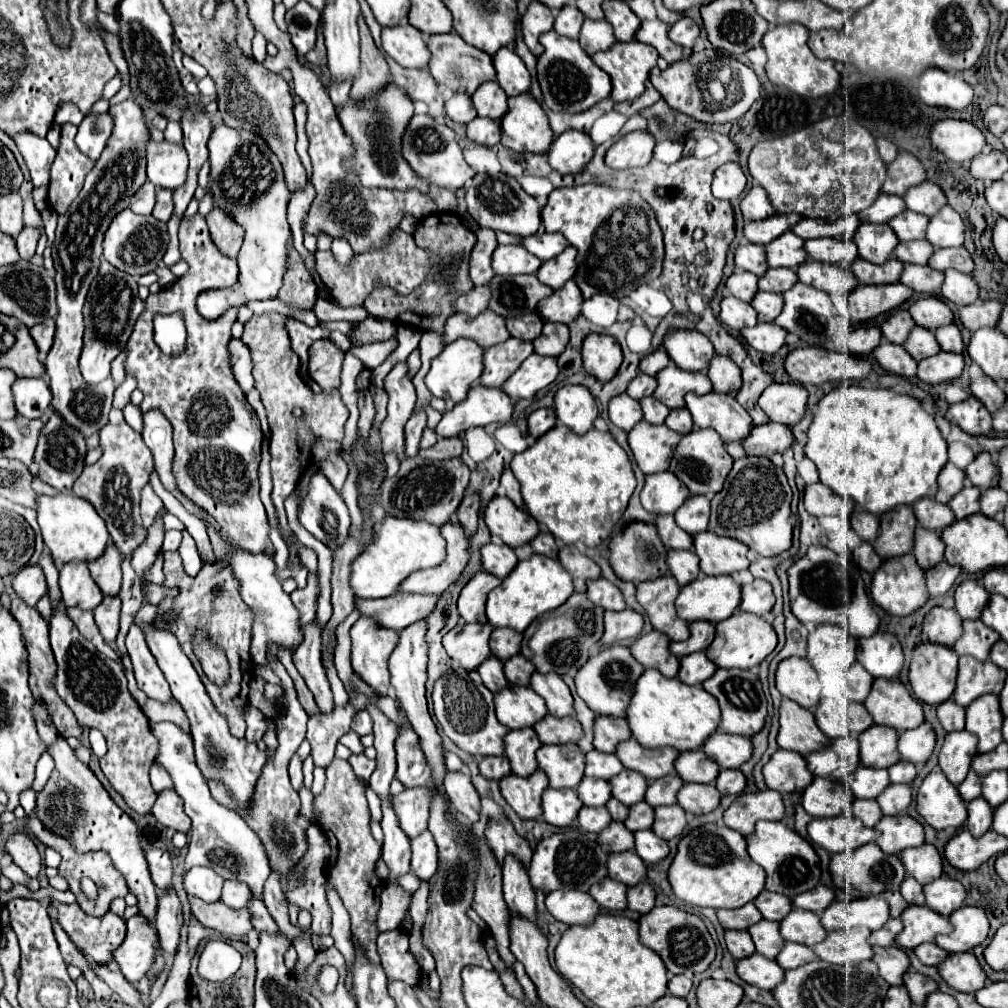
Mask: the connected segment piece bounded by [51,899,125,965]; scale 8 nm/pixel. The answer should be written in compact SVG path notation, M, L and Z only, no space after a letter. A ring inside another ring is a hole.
M51 901L51 907L57 909L57 923L63 927L63 931L69 935L69 939L75 943L75 947L91 961L97 965L105 965L113 961L113 951L119 947L119 943L125 939L125 921L115 915L107 913L103 917L91 917L87 915L77 903L73 905L63 905L59 901Z

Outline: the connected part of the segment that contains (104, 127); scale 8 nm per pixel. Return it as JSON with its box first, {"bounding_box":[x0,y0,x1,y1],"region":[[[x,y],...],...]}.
{"bounding_box":[77,113,113,161],"region":[[[89,113],[79,125],[77,147],[89,155],[93,161],[99,159],[101,151],[107,145],[107,139],[113,129],[113,119],[109,113]]]}

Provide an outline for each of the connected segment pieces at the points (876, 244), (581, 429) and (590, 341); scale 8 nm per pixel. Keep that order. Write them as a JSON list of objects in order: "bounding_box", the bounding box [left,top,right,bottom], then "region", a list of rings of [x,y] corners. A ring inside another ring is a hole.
[{"bounding_box":[855,223,899,265],"region":[[[863,223],[855,233],[855,243],[859,247],[861,259],[881,265],[891,257],[893,247],[897,247],[899,239],[889,225]]]},{"bounding_box":[555,385,599,435],"region":[[[565,385],[555,393],[555,413],[569,429],[583,435],[593,429],[593,421],[599,417],[599,407],[587,387]]]},{"bounding_box":[583,333,623,381],"region":[[[591,333],[583,341],[583,367],[599,381],[611,381],[623,361],[621,345],[611,335]]]}]

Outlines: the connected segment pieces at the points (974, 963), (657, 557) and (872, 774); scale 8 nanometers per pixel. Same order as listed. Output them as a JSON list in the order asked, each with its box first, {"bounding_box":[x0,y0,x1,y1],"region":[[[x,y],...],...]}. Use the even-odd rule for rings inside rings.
[{"bounding_box":[939,953,985,993],"region":[[[953,953],[939,965],[941,977],[961,993],[975,993],[985,985],[985,971],[973,953]]]},{"bounding_box":[609,523,669,583],"region":[[[631,523],[627,525],[621,533],[617,533],[611,543],[609,543],[609,563],[615,571],[615,575],[623,581],[633,581],[633,583],[641,583],[647,579],[657,579],[661,575],[665,575],[669,569],[665,565],[665,557],[667,557],[667,549],[663,547],[663,543],[657,539],[655,533],[655,525],[647,525],[647,523]],[[639,549],[649,549],[647,555],[641,555]]]},{"bounding_box":[851,767,889,799],"region":[[[859,767],[855,771],[851,789],[857,799],[875,799],[885,791],[889,785],[889,775],[887,769],[871,769],[871,767]]]}]

